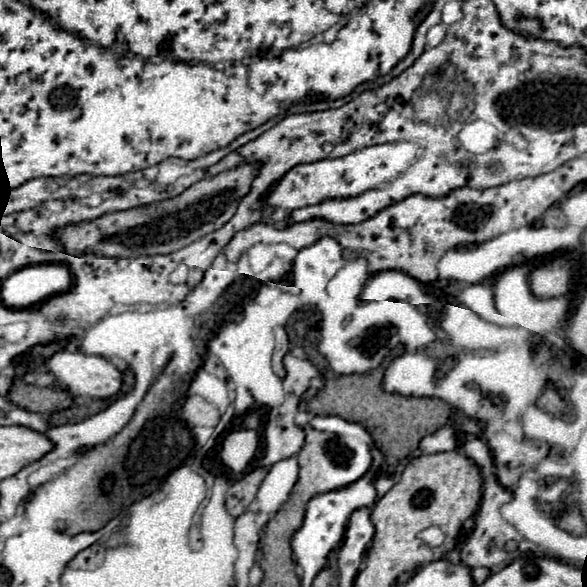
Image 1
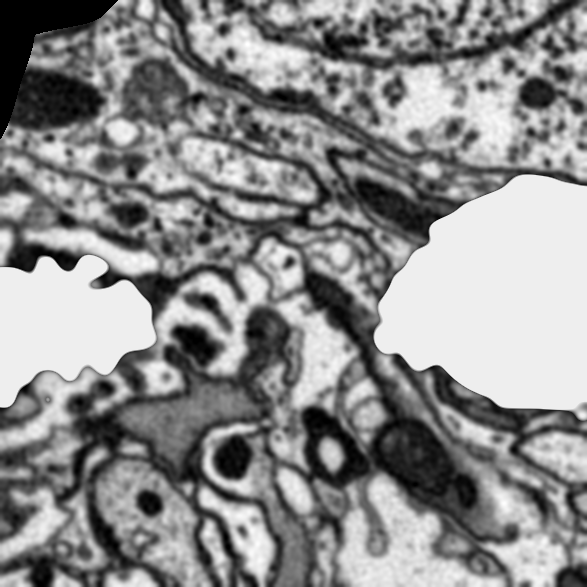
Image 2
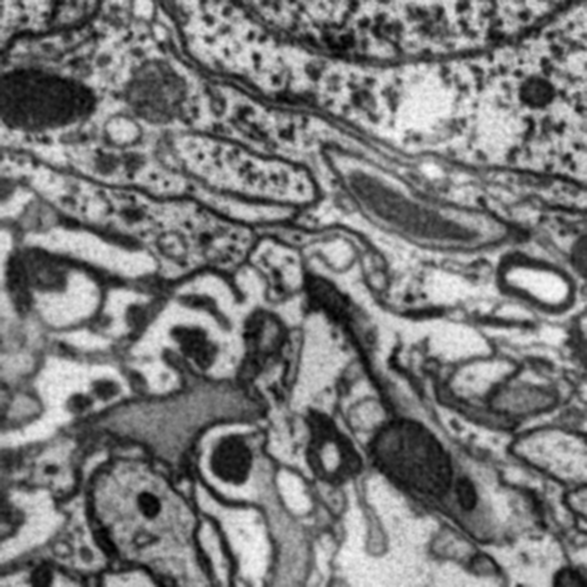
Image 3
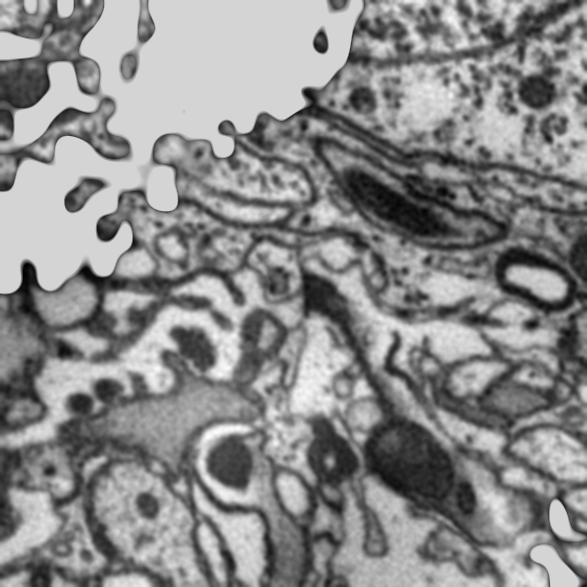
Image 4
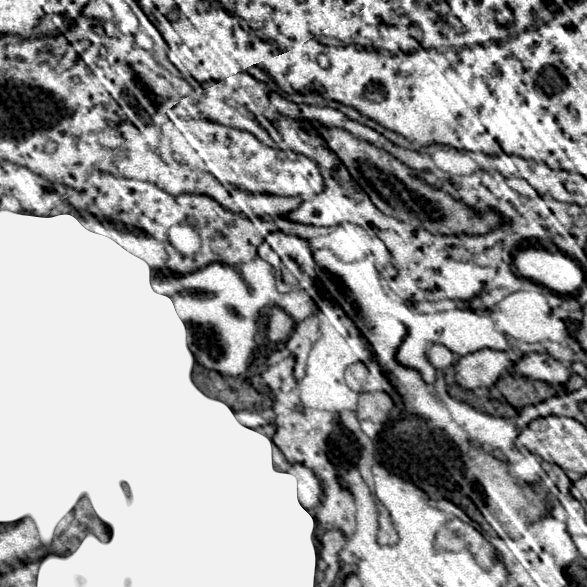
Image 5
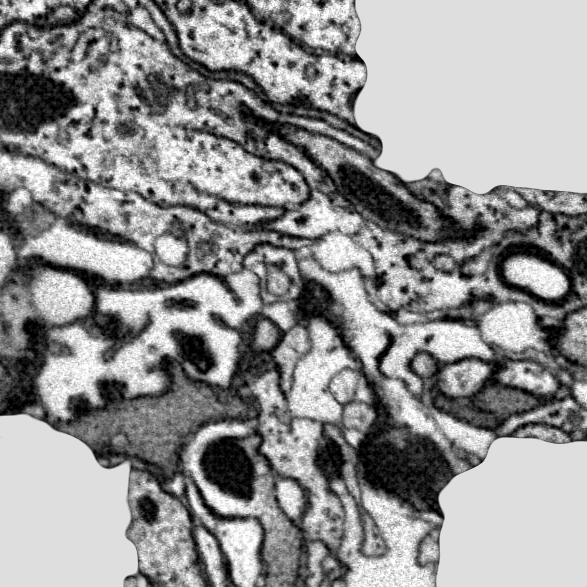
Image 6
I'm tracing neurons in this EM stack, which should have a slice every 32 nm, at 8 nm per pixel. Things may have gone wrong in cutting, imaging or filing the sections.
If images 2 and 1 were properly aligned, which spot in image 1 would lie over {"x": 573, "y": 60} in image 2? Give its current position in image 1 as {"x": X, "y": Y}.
{"x": 26, "y": 64}

